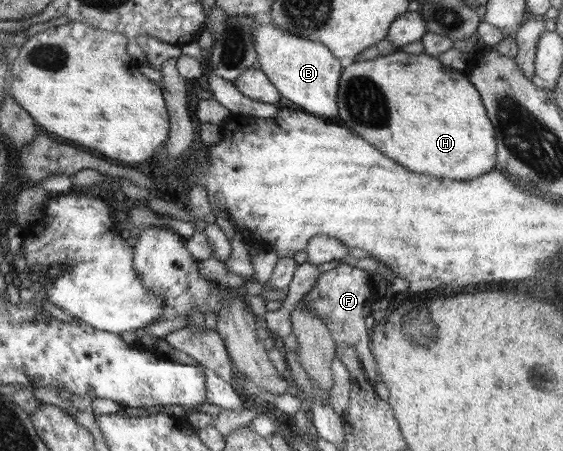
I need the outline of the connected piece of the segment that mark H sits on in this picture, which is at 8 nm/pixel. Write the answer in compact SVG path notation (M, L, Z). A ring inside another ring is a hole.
M399 50L386 56L379 56L377 59L346 62L343 67L343 76L340 78L339 96L336 101L341 108L339 120L345 122L345 126L349 126L349 130L353 130L355 134L361 134L361 138L365 138L367 142L373 142L373 146L377 146L377 150L381 150L381 154L389 154L389 158L393 158L397 164L405 166L407 170L413 170L415 174L427 174L427 176L448 178L449 180L474 180L474 178L492 172L497 164L495 162L495 144L497 144L495 128L488 117L480 91L476 89L476 85L468 78L466 72L443 66L439 59L432 55L407 54Z

